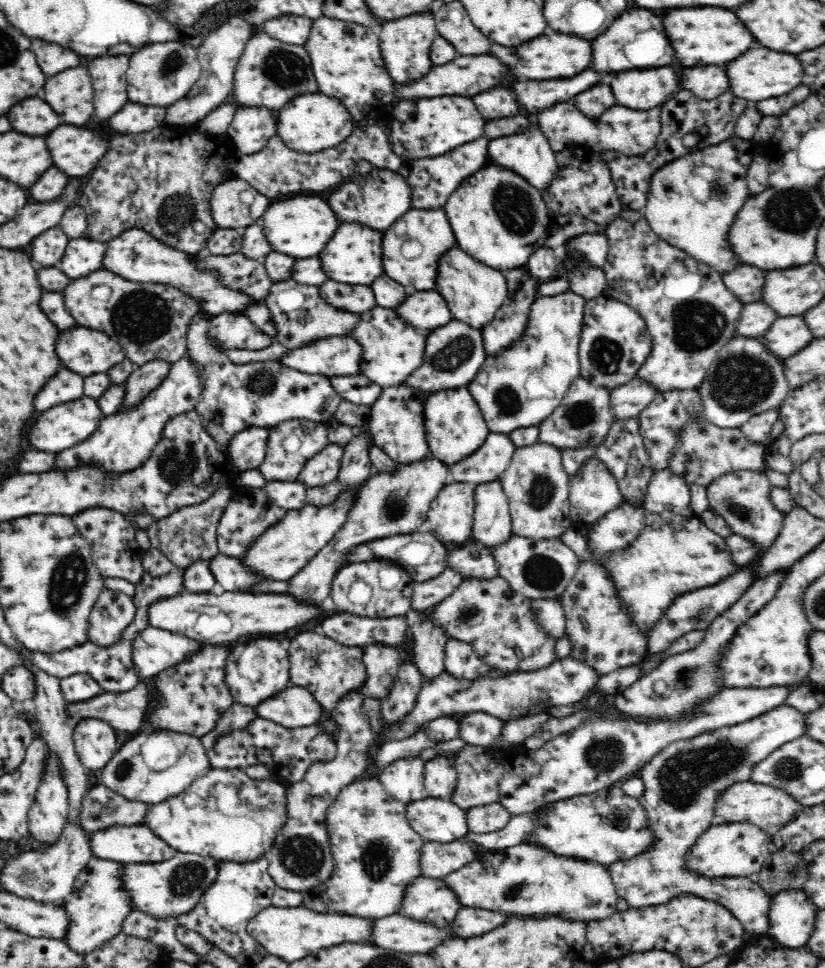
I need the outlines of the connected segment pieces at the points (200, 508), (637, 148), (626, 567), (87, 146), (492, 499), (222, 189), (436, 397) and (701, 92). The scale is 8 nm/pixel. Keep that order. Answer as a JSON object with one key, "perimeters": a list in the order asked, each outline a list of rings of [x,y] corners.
{"perimeters":[[[[222,484],[212,493],[212,496],[200,504],[180,508],[172,515],[155,521],[146,531],[152,547],[166,555],[181,570],[197,560],[214,558],[219,552],[217,547],[217,526],[228,501],[236,491],[235,486]]],[[[566,101],[544,109],[537,114],[536,125],[548,139],[548,143],[555,153],[577,144],[592,146],[592,150],[617,150],[626,156],[640,156],[654,149],[661,133],[661,106],[654,106],[648,110],[632,110],[618,104],[611,106],[597,120],[592,121],[582,115],[574,103]]],[[[666,468],[655,470],[647,483],[642,506],[645,528],[641,534],[626,548],[596,558],[600,567],[608,571],[624,611],[646,635],[646,644],[649,632],[680,595],[714,586],[737,570],[732,565],[725,538],[702,524],[692,510],[687,481]]],[[[57,126],[44,137],[50,150],[52,166],[56,166],[69,177],[87,178],[96,168],[108,140],[87,127]]],[[[499,480],[476,485],[473,519],[472,539],[476,542],[496,546],[513,535],[509,498]]],[[[230,179],[220,182],[210,198],[210,212],[218,229],[244,229],[259,223],[270,199],[249,182]]],[[[468,387],[429,393],[424,408],[424,424],[431,456],[448,465],[476,453],[491,434]]],[[[696,66],[686,68],[680,76],[680,88],[690,90],[700,100],[712,100],[724,94],[728,88],[728,76],[718,66]]]]}

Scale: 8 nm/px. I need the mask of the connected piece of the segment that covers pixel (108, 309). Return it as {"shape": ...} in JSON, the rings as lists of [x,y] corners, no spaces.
{"shape":[[[104,268],[95,270],[80,280],[72,280],[62,294],[66,310],[76,318],[78,325],[106,333],[122,347],[124,358],[131,360],[136,367],[150,361],[164,361],[170,366],[181,361],[187,354],[187,334],[192,319],[201,312],[201,302],[195,296],[190,296],[171,284],[132,282]]]}

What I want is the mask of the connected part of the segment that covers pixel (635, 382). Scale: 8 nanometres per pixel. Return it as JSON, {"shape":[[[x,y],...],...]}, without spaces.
{"shape":[[[636,378],[610,392],[611,412],[614,414],[615,422],[639,418],[658,394],[644,379]]]}

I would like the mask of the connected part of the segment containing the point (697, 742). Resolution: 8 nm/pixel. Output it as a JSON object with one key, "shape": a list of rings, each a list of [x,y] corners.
{"shape":[[[780,706],[772,712],[764,712],[754,720],[717,728],[686,740],[677,740],[660,751],[652,760],[649,760],[648,764],[645,764],[638,772],[644,785],[644,792],[638,800],[642,802],[642,807],[644,807],[654,842],[646,848],[645,852],[627,858],[627,860],[617,861],[608,867],[619,899],[626,900],[630,908],[638,909],[668,904],[678,896],[690,895],[704,898],[726,907],[746,931],[764,934],[769,928],[768,910],[770,910],[772,896],[768,895],[754,878],[726,876],[709,878],[696,875],[694,871],[690,871],[686,860],[690,856],[692,845],[696,844],[698,838],[711,827],[714,818],[714,800],[722,794],[722,791],[733,784],[750,781],[750,772],[752,772],[754,764],[762,762],[776,748],[801,737],[802,734],[804,734],[802,714],[796,708]]]}

